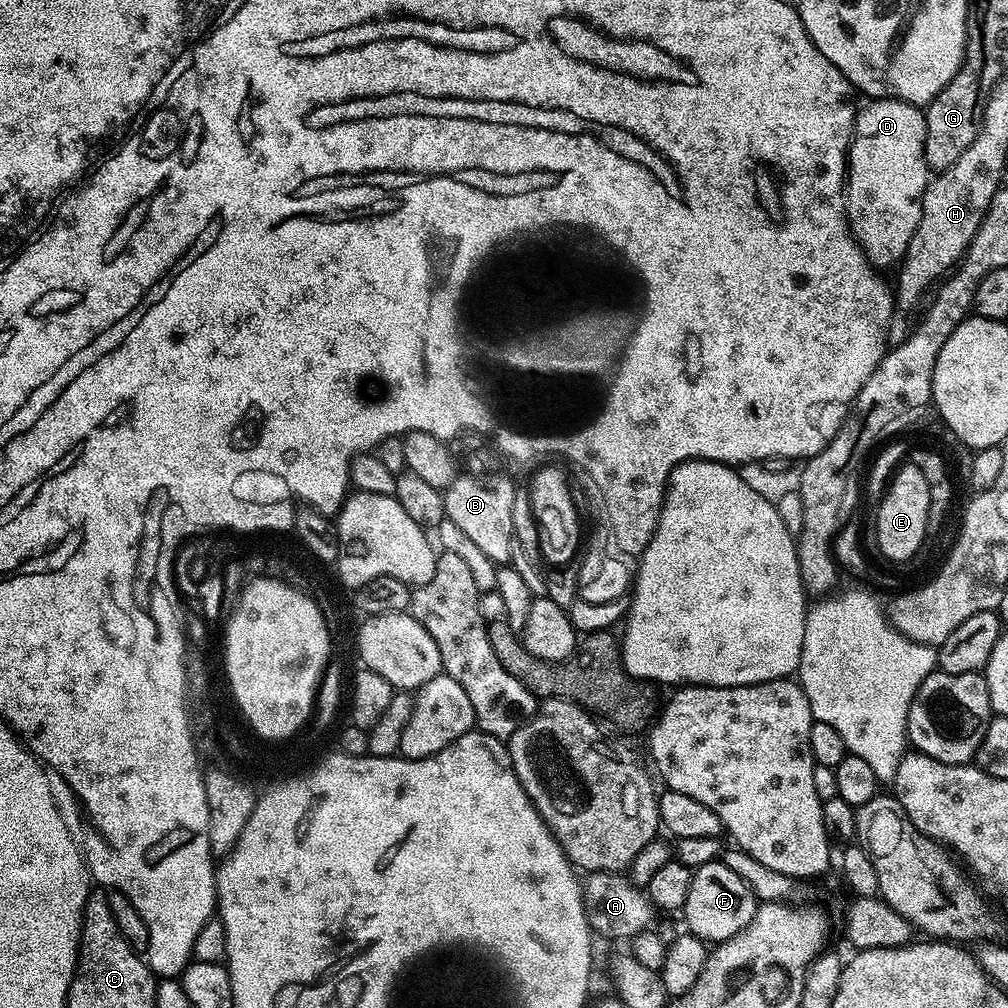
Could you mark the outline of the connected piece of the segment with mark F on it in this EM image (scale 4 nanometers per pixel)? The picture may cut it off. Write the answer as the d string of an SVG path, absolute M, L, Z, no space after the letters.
M713 862L703 864L693 871L690 894L686 894L682 917L684 916L684 924L688 927L685 929L691 935L705 942L719 942L729 940L731 936L738 934L738 930L745 928L754 918L757 907L758 901L750 886L746 886L746 882L742 882L742 878L738 878L738 874L730 870L730 866L723 862Z

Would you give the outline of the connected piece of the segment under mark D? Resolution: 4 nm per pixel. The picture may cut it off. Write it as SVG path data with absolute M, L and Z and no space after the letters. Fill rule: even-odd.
M876 98L857 111L852 142L848 146L846 211L852 237L873 269L895 269L904 259L910 238L914 238L914 230L918 230L918 222L922 218L922 198L930 179L925 150L926 118L917 105L908 104L904 100Z

